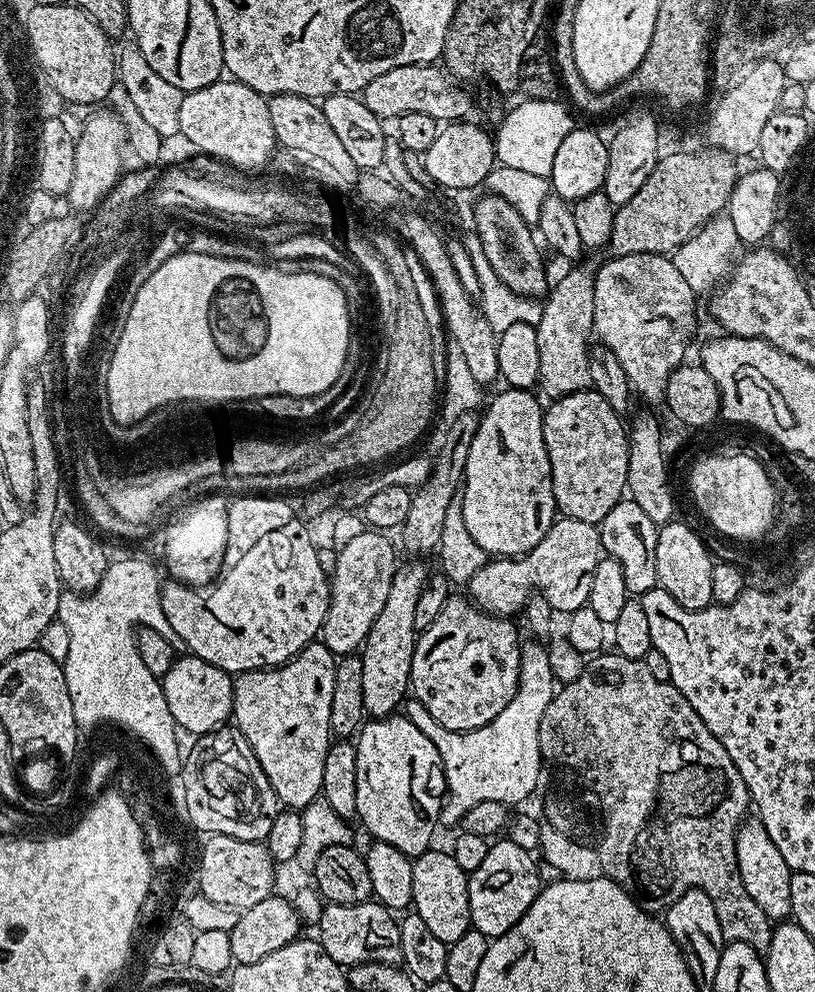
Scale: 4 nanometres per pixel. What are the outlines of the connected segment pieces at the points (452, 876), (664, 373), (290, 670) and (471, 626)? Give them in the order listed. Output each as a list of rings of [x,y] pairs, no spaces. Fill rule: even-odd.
[[[429,850],[421,856],[415,857],[412,862],[414,870],[414,894],[411,907],[414,912],[422,916],[428,929],[440,938],[446,945],[458,942],[462,934],[466,934],[471,925],[470,898],[468,897],[469,873],[454,862],[451,851],[435,852]]]
[[[630,254],[608,258],[604,265],[596,268],[594,282],[594,322],[592,330],[603,347],[609,348],[622,362],[622,370],[626,370],[626,378],[633,393],[652,404],[660,404],[664,398],[666,382],[674,369],[685,363],[684,351],[688,348],[688,339],[696,328],[697,293],[686,286],[682,274],[678,274],[678,266],[667,256],[658,254]]]
[[[313,642],[278,668],[241,672],[233,679],[231,719],[250,742],[250,750],[254,750],[277,801],[285,809],[303,810],[321,795],[336,662],[337,657],[323,642]]]
[[[452,594],[449,595],[446,606],[442,606],[438,618],[434,618],[434,622],[430,622],[430,626],[417,635],[416,645],[414,646],[410,692],[415,700],[422,702],[422,706],[426,706],[426,710],[430,710],[430,718],[434,718],[434,722],[438,722],[443,728],[451,732],[469,732],[478,726],[486,726],[486,722],[490,722],[494,718],[498,718],[498,714],[502,714],[502,710],[508,705],[510,698],[514,698],[516,683],[520,681],[521,637],[516,636],[516,628],[512,623],[511,619],[503,616],[492,616],[488,612],[483,612],[481,608],[476,607],[468,599],[467,595],[460,594],[460,596],[456,596],[456,594]]]

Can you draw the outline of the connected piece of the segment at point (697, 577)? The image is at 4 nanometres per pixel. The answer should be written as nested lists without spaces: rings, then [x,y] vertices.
[[[679,518],[659,525],[656,533],[656,583],[678,606],[693,612],[713,603],[711,596],[711,570],[714,557],[708,553],[704,540]]]

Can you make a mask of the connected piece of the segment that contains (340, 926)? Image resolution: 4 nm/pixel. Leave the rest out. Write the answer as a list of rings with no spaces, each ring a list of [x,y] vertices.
[[[375,899],[364,900],[360,904],[329,904],[323,905],[320,912],[320,945],[341,966],[353,964],[379,964],[401,963],[402,941],[399,938],[400,925],[394,919],[393,913]]]

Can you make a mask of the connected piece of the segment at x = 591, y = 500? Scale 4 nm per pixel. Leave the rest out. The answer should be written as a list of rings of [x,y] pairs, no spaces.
[[[591,390],[555,397],[543,409],[556,507],[563,515],[599,525],[628,487],[628,432],[621,413]]]

